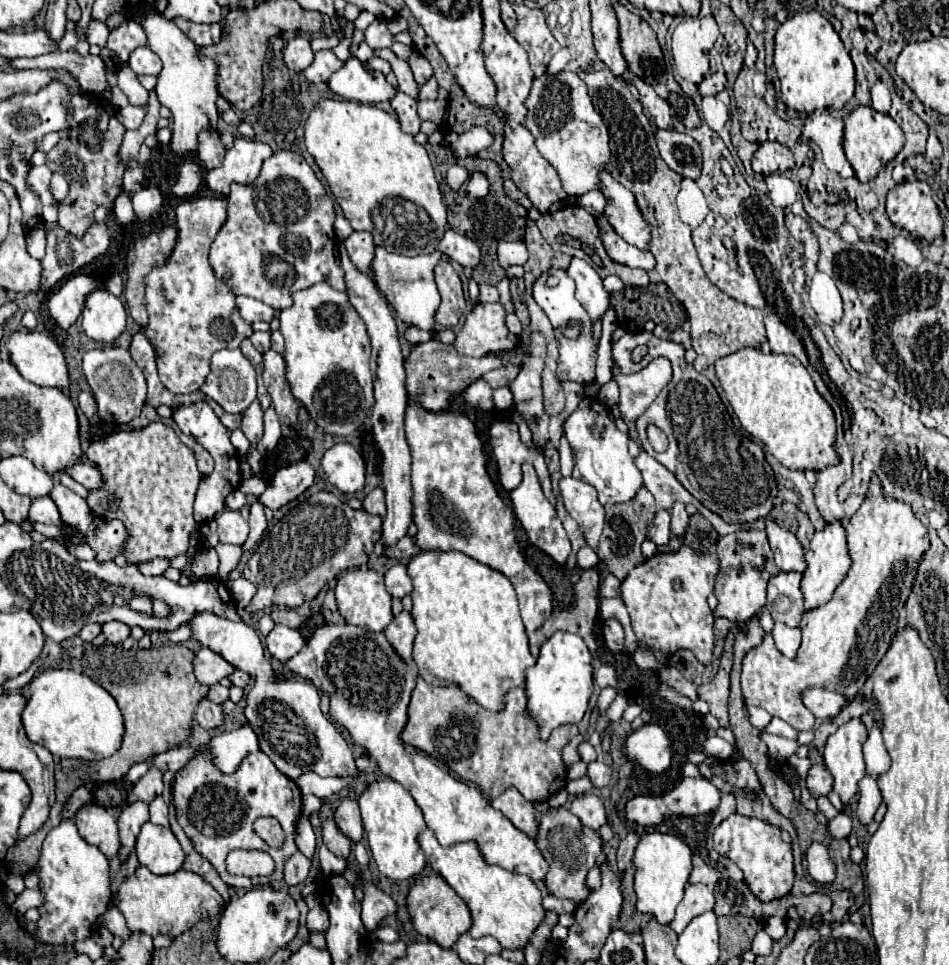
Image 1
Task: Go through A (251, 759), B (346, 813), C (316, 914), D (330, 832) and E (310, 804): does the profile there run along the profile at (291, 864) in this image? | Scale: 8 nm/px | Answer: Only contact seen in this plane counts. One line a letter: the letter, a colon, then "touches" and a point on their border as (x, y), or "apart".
A: touches (284, 862)
B: apart
C: apart
D: apart
E: apart

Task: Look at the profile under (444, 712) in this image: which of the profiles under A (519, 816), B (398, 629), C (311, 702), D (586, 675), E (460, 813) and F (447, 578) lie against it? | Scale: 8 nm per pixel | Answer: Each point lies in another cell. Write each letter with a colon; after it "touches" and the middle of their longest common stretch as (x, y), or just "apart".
A: touches (516, 789)
B: apart
C: apart
D: touches (536, 721)
E: touches (431, 757)
F: touches (470, 696)

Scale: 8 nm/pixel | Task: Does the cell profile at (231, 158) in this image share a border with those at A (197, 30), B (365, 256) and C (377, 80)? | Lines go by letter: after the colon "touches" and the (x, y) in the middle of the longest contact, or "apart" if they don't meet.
A: apart
B: apart
C: apart

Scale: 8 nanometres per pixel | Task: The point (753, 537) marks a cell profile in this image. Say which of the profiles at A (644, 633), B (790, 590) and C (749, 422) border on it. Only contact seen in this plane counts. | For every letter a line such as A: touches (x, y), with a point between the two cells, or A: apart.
A: touches (718, 570)
B: touches (766, 588)
C: apart

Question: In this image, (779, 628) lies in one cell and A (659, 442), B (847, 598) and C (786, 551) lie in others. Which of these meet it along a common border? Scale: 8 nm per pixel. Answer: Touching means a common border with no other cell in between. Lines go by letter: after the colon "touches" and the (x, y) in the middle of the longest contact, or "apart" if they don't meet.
A: apart
B: touches (781, 652)
C: apart

